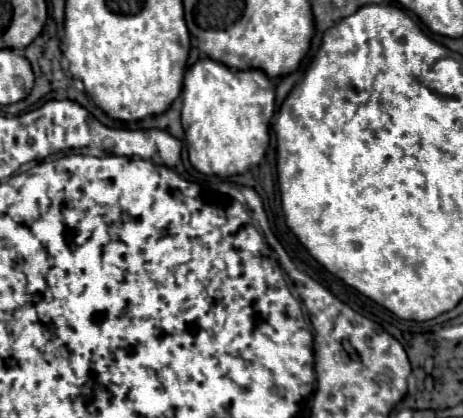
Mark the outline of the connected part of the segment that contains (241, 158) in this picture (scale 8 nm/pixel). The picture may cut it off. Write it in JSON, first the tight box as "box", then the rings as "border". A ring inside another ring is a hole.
{"box":[182,57,276,177],"border":[[[208,57],[198,59],[184,77],[182,89],[182,127],[186,131],[190,163],[196,171],[204,175],[232,177],[246,173],[250,167],[258,165],[270,143],[270,119],[276,112],[275,83],[260,69],[236,71]]]}

